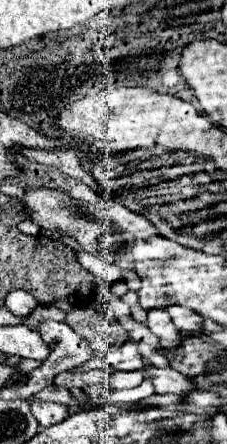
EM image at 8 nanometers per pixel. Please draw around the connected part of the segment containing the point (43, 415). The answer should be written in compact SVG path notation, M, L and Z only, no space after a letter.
M29 399L29 403L31 403L33 417L39 421L41 427L55 425L69 415L69 409L59 403L47 403L47 401L39 401L39 399Z

